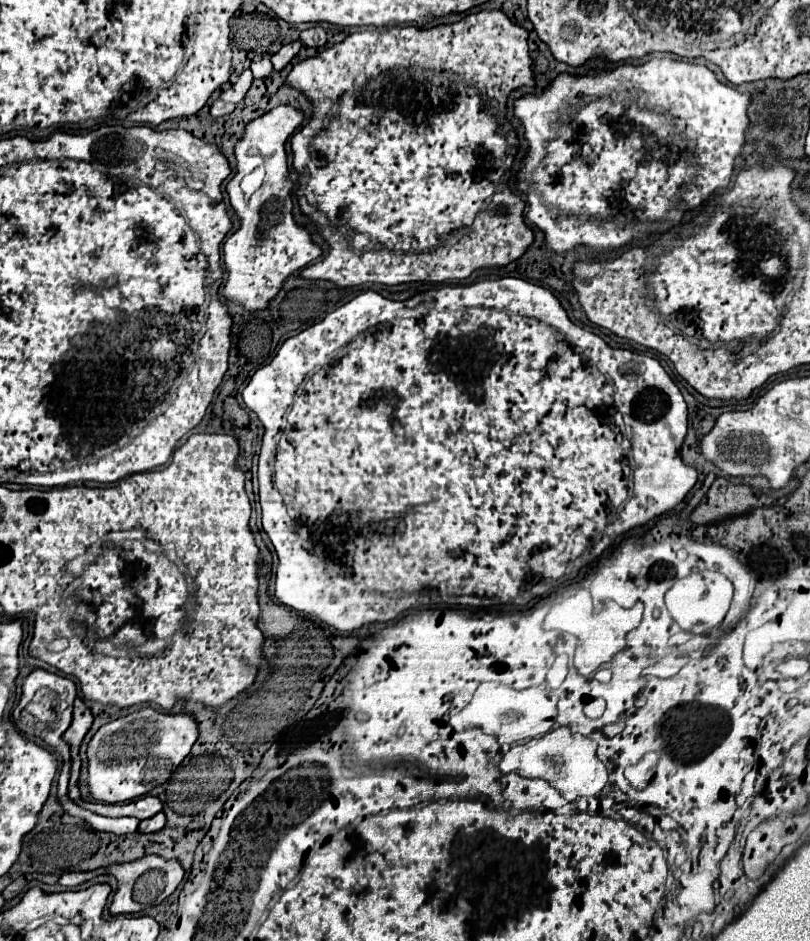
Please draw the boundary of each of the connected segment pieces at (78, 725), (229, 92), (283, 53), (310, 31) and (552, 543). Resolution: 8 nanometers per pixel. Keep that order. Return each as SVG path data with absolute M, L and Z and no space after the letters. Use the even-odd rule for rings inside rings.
M77 698L75 700L75 712L73 712L73 724L71 724L73 728L67 732L65 740L83 740L85 734L89 732L91 724L93 724L91 710L87 708L87 704L81 698Z
M245 70L245 72L239 76L239 80L237 80L231 88L227 88L227 90L221 92L221 100L239 104L239 102L245 98L247 90L251 88L251 82L253 82L253 74L251 74L249 70Z
M299 40L283 46L283 48L281 48L277 54L273 54L273 58L271 58L273 68L275 68L275 70L283 70L283 68L295 58L295 54L299 52L299 48L301 48L301 42L299 42Z
M311 26L301 32L301 42L309 48L321 48L325 44L325 30L321 26Z
M521 278L479 280L469 286L441 286L431 290L427 296L427 302L409 306L405 302L387 300L371 290L359 294L345 306L331 312L331 316L325 316L321 322L289 338L277 356L253 374L251 382L243 390L243 402L265 426L258 460L258 495L263 530L279 558L275 596L283 606L303 614L315 614L325 624L341 632L353 632L371 622L387 622L405 610L433 604L473 606L467 602L479 602L479 608L495 604L524 606L529 600L574 579L583 567L596 562L619 534L675 508L697 482L697 470L685 466L679 454L687 434L687 404L675 382L655 358L609 348L597 334L575 326L551 290ZM519 356L527 356L527 360L531 360L531 384L527 384L527 376L519 372L519 364L523 364ZM285 426L287 440L279 444L279 434ZM631 450L635 462L633 476L629 466Z

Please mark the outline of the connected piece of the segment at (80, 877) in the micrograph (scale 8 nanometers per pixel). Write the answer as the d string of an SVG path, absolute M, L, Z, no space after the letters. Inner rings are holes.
M71 872L71 874L61 876L61 878L59 878L59 884L67 886L67 888L75 888L75 886L87 882L87 880L89 880L89 878L87 878L87 872Z

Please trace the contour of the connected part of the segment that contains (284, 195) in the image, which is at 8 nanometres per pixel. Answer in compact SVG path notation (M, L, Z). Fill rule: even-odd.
M277 106L275 110L263 114L261 118L247 124L241 142L235 146L237 156L237 174L227 184L231 206L241 222L241 228L227 238L225 242L225 264L229 272L229 280L223 288L225 298L237 300L245 310L263 310L269 300L279 292L281 284L287 276L297 270L303 270L311 260L321 256L321 248L313 244L309 232L295 224L291 216L291 182L289 182L289 166L285 154L285 142L295 132L295 128L303 122L303 114L291 106Z

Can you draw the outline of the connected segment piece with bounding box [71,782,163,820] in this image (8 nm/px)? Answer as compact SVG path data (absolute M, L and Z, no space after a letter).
M77 782L71 784L71 798L77 804L81 804L83 808L87 808L91 812L97 812L97 814L103 814L103 816L133 816L133 818L139 818L139 820L147 820L147 818L155 816L157 812L161 812L161 808L163 808L161 800L155 798L155 796L143 796L143 798L127 802L127 804L103 804L103 802L95 804L95 802L87 802L87 800L81 800Z

